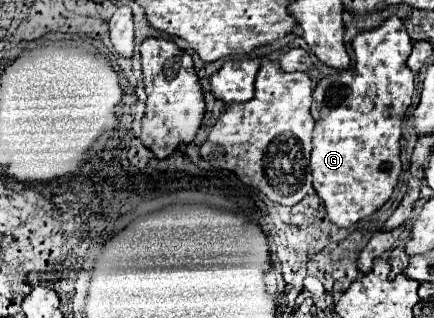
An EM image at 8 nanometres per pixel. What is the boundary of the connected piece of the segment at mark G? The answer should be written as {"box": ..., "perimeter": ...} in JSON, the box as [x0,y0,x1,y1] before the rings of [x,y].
{"box":[310,16,414,228],"perimeter":[[[390,16],[374,30],[360,32],[352,40],[352,50],[356,58],[354,66],[350,70],[336,72],[332,76],[324,76],[312,92],[314,98],[312,116],[316,120],[316,126],[314,126],[310,166],[312,166],[314,190],[320,196],[328,212],[328,218],[340,228],[348,228],[360,218],[370,216],[390,200],[392,190],[398,182],[398,174],[402,170],[402,162],[400,162],[402,120],[414,92],[414,74],[406,66],[406,60],[412,52],[412,40],[398,16]]]}

